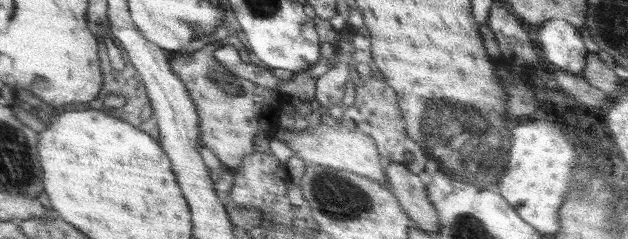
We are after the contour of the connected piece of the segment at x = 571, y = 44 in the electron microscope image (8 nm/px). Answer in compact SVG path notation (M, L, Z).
M551 19L540 25L538 40L552 66L572 74L581 74L589 52L580 28L563 19Z

